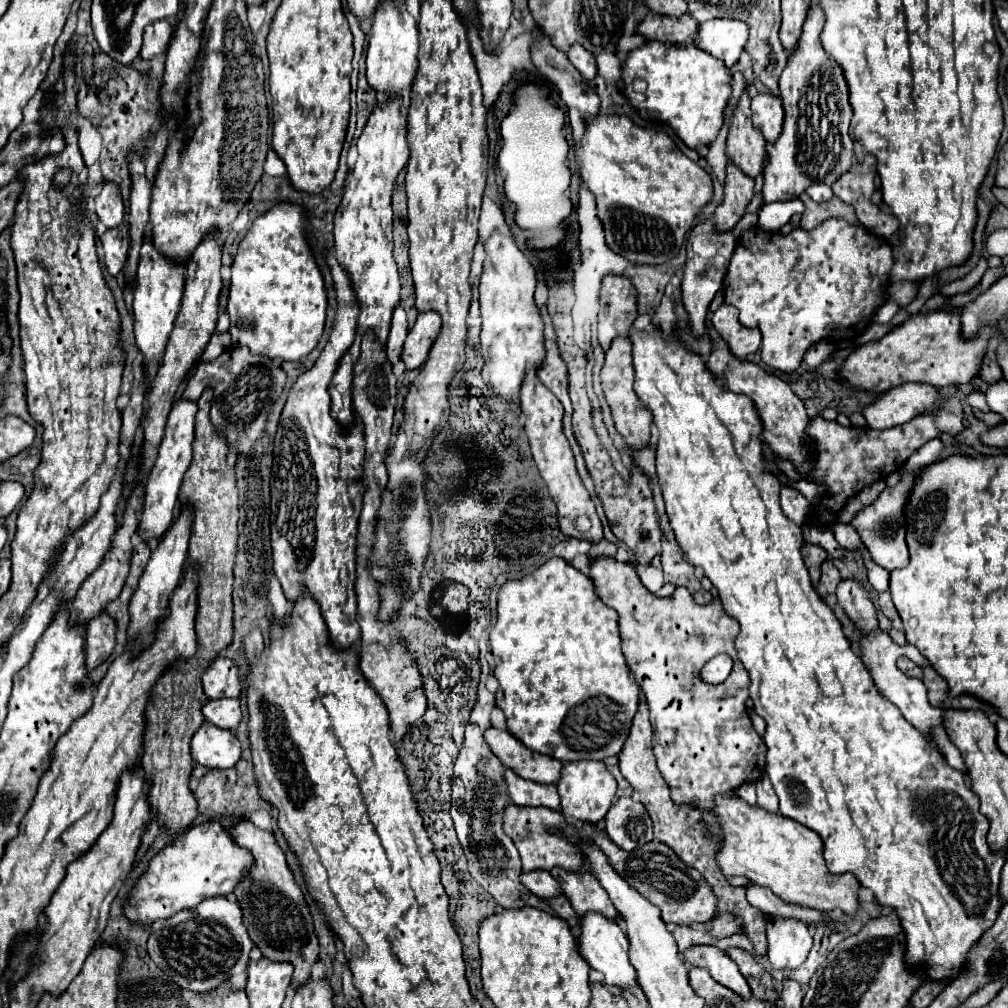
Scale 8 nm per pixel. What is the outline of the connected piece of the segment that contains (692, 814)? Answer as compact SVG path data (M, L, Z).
M644 698L640 700L640 708L638 708L638 714L634 716L630 736L628 736L618 758L620 758L620 772L624 772L624 778L638 792L638 800L646 806L646 810L654 822L656 840L668 844L684 864L688 864L690 868L696 868L702 874L702 878L708 882L708 886L712 888L712 892L718 898L718 910L726 910L726 912L734 914L736 918L740 918L742 920L742 934L748 936L748 940L752 942L754 954L764 956L768 950L766 916L758 908L750 906L750 902L746 900L746 888L744 886L732 886L716 862L716 854L718 854L720 844L722 844L720 822L716 820L716 816L712 812L698 812L694 808L676 806L670 800L670 788L668 788L666 780L662 778L662 774L656 766L654 752L652 752L652 726L648 720L648 706L646 706Z

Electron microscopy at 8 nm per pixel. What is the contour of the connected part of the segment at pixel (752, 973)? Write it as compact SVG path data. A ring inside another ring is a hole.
M732 946L732 948L726 950L726 954L738 964L740 972L748 980L748 984L752 988L752 998L756 998L756 1000L768 1000L768 996L776 996L778 998L778 992L774 990L770 972L762 970L750 952Z

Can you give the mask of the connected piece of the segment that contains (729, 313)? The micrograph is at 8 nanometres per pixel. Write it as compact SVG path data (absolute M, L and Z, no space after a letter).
M722 304L712 316L712 324L718 330L718 334L724 338L724 342L730 346L734 356L744 358L760 348L758 328L742 326L738 320L738 310L734 306Z

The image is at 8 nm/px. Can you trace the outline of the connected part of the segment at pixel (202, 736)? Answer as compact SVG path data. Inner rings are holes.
M204 722L192 736L192 758L206 768L232 768L240 756L240 740L232 730Z

